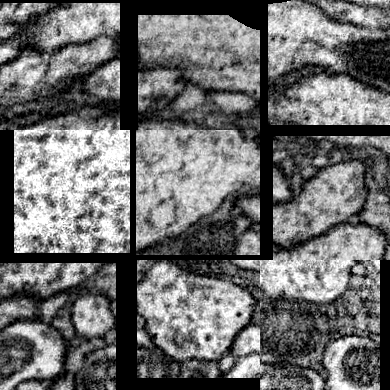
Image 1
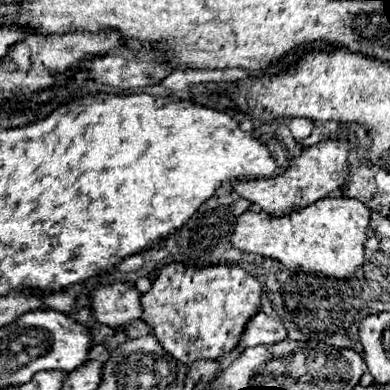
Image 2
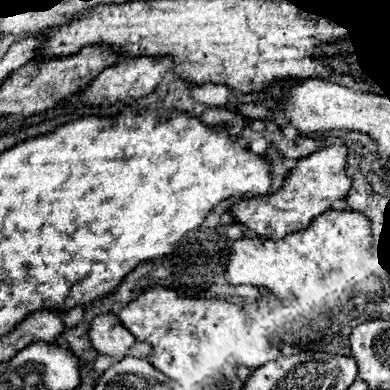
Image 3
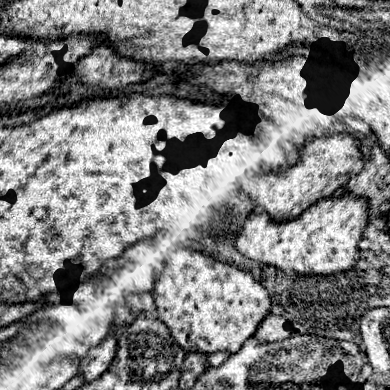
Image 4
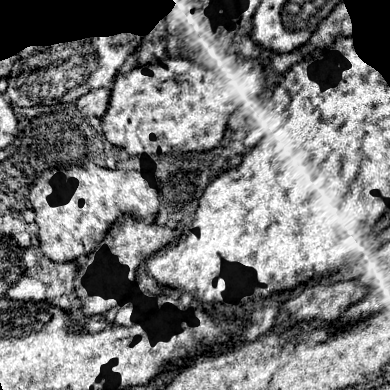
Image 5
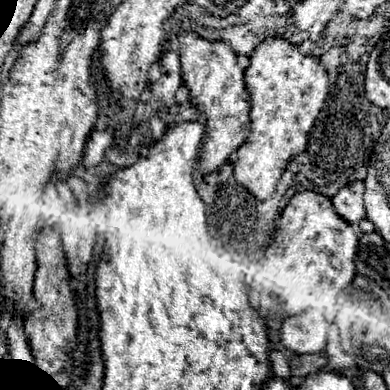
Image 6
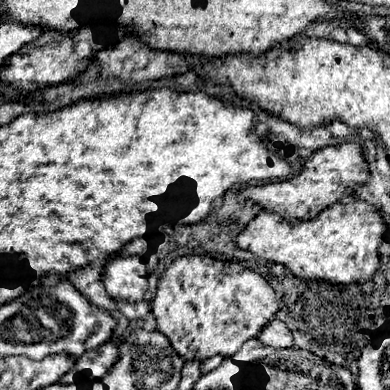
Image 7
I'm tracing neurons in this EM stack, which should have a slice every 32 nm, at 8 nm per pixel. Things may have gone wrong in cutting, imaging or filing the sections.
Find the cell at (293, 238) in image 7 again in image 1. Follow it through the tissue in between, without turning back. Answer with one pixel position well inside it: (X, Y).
(313, 264)

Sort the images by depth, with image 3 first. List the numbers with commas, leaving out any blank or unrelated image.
3, 6, 1, 2, 5, 4, 7

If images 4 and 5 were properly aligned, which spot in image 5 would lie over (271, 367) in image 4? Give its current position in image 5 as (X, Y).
(84, 67)

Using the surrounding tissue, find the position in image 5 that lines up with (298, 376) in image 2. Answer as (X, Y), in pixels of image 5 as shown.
(58, 72)

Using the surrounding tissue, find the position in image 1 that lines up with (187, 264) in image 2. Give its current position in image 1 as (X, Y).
(179, 267)

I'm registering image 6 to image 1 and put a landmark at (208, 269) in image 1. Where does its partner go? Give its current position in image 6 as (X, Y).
(264, 231)

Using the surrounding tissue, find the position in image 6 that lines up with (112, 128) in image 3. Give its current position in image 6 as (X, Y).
(111, 247)

